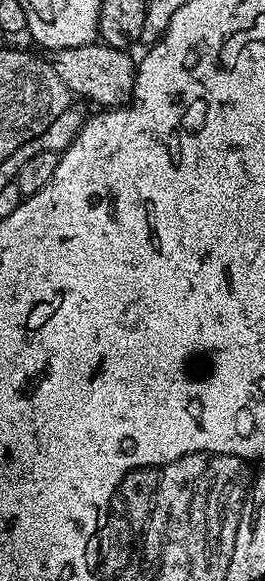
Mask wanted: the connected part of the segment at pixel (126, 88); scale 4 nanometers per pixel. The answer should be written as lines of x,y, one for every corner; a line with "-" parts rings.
91,43
80,47
68,47
67,49
56,49
52,53
52,64
56,75
64,83
64,87
71,94
78,97
87,97
90,101
95,101
98,107
121,107
134,95
134,75
136,72
135,58
130,58
131,54
125,49
114,49
111,45
101,43

